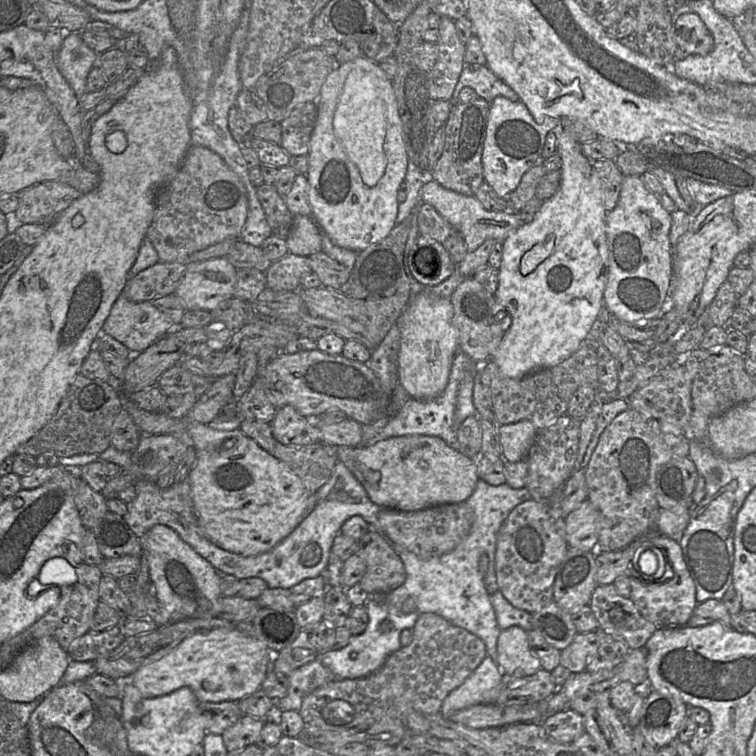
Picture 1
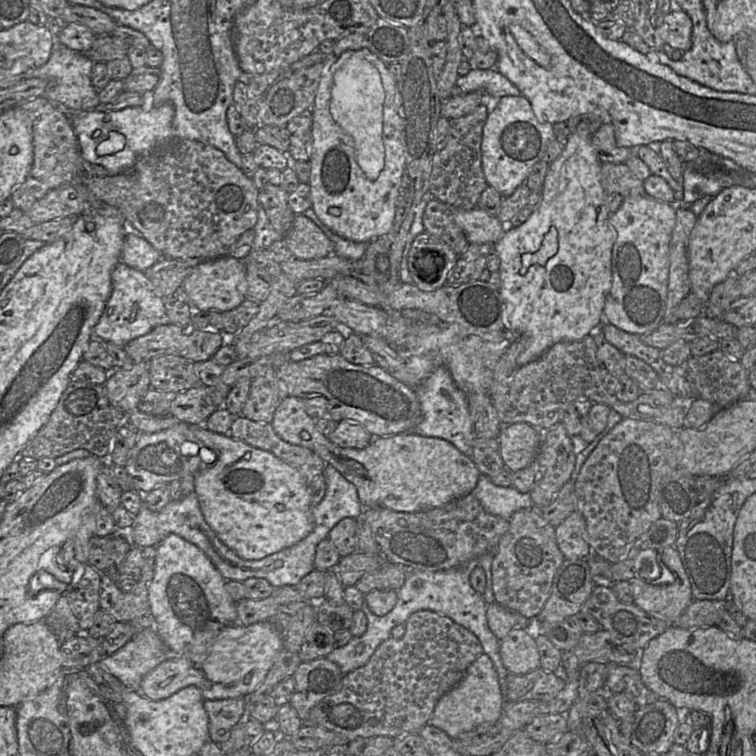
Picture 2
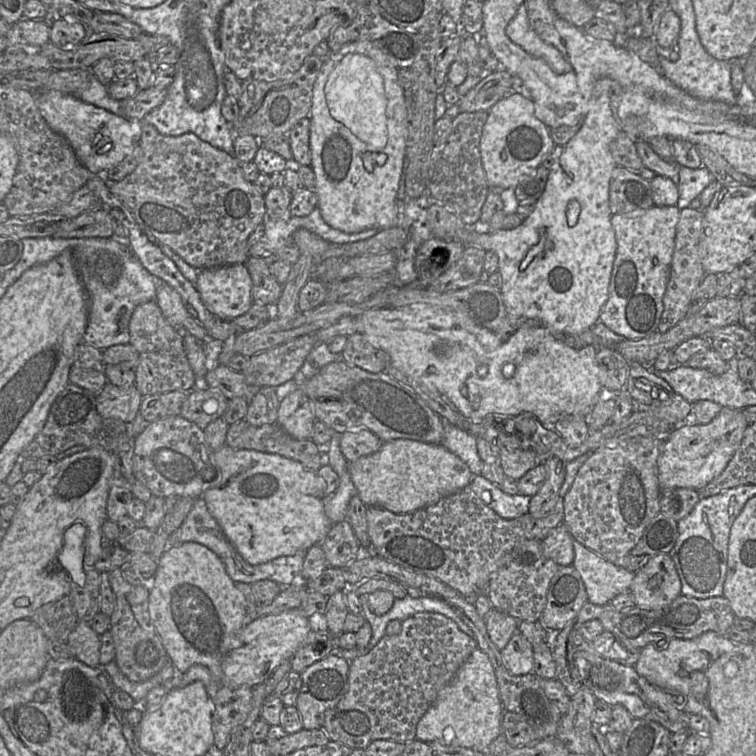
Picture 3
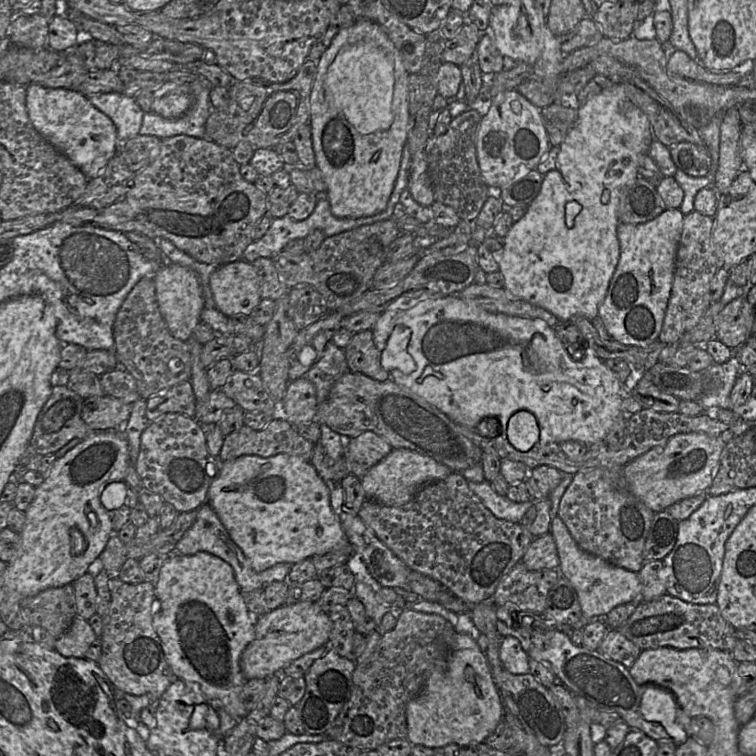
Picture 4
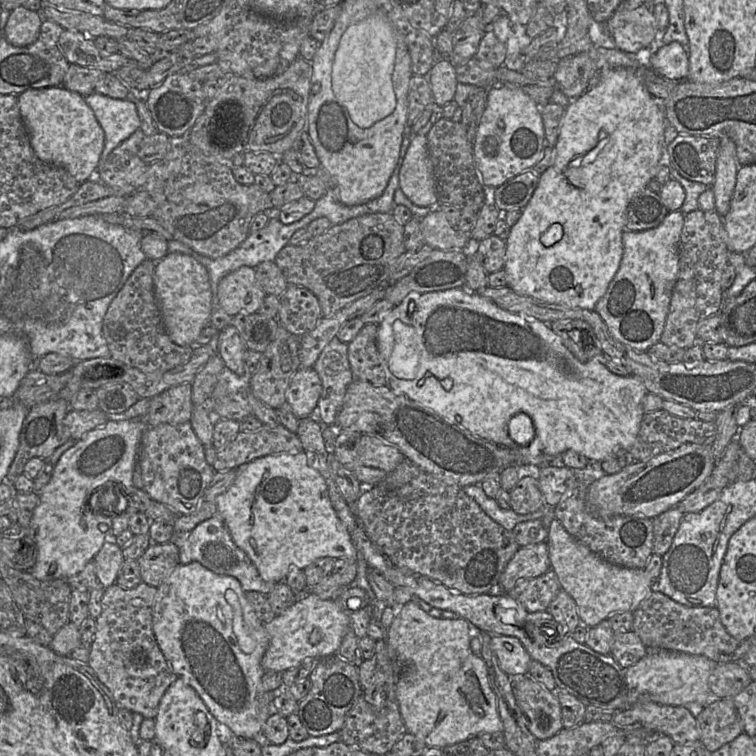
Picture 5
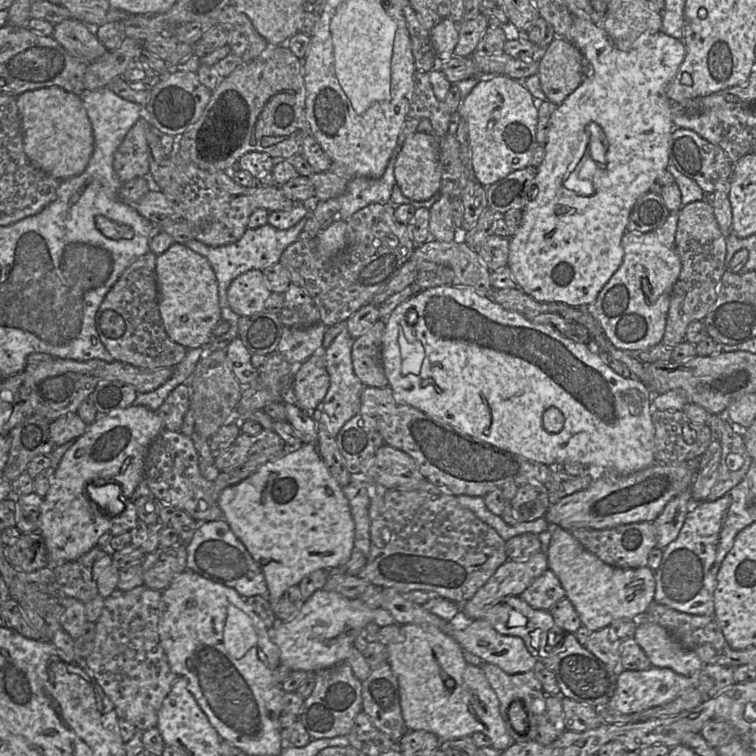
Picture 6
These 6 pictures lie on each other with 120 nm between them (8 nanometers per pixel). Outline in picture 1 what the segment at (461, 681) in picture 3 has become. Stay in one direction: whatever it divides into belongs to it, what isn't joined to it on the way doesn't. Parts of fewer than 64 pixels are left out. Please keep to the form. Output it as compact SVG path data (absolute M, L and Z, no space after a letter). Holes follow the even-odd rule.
M486 656L465 681L443 700L439 713L444 718L477 704L496 704L501 676L505 672Z

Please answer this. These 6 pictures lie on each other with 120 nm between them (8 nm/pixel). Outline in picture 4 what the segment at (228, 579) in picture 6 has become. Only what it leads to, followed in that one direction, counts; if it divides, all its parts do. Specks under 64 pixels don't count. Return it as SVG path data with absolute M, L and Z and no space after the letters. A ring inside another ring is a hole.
M204 503L197 509L195 522L184 533L175 548L181 555L193 555L203 551L226 561L233 568L235 579L241 588L241 593L242 591L263 589L264 586L274 581L284 581L292 567L290 563L278 563L262 572L256 572L241 548L231 539L228 531L209 503Z

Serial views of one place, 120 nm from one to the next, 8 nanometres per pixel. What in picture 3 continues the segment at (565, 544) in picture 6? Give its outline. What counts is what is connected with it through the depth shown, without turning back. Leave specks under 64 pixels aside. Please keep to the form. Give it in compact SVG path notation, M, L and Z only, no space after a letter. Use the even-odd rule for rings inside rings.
M575 539L573 546L572 565L581 575L589 602L605 605L617 595L630 592L634 573L605 560Z

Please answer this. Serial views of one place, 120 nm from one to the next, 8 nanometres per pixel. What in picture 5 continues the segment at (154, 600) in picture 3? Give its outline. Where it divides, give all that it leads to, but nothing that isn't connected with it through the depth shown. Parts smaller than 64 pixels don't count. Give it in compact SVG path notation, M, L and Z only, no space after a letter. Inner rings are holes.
M196 561L180 563L157 587L153 605L153 633L171 670L197 692L220 724L227 726L235 737L255 739L262 746L269 743L262 736L262 728L274 712L274 696L263 687L265 670L261 664L269 636L247 601L238 579L216 574Z

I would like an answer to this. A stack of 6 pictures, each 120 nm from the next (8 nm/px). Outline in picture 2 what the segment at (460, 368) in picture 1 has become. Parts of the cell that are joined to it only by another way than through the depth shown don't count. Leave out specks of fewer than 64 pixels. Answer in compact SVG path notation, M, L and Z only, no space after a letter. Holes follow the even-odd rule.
M445 366L437 367L430 377L414 390L420 404L422 420L411 432L420 436L444 439L472 459L477 437L468 410L467 396L456 386L449 370Z

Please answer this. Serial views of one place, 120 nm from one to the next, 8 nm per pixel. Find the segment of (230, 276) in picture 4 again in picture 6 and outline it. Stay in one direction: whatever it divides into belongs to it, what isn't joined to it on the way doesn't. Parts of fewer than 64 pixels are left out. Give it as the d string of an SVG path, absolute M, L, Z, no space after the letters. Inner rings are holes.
M249 270L235 278L228 287L227 300L232 311L241 316L251 316L264 311L265 302L271 292L266 285L264 274L260 270Z

